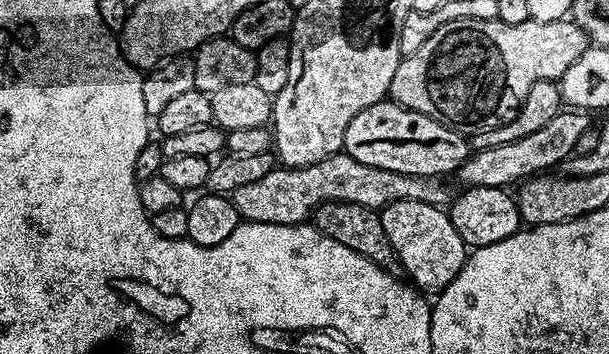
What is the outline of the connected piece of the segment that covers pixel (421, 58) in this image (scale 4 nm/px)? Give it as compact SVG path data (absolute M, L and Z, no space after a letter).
M531 17L525 24L505 24L499 21L498 18L493 20L469 20L468 18L465 20L449 20L449 24L441 24L441 28L437 28L437 32L433 32L433 36L429 36L429 40L425 40L425 44L421 44L421 48L417 48L417 52L400 57L397 72L393 72L389 98L390 101L396 102L398 106L404 106L413 112L421 112L425 116L429 116L433 120L459 131L464 136L480 134L486 130L503 126L509 120L513 120L517 116L517 112L522 108L523 101L529 96L529 92L535 82L553 82L562 78L563 73L567 71L569 66L576 62L588 48L589 39L587 33L574 20L539 22L536 18Z

